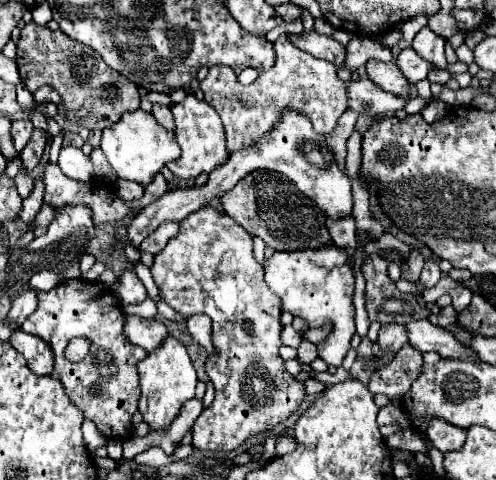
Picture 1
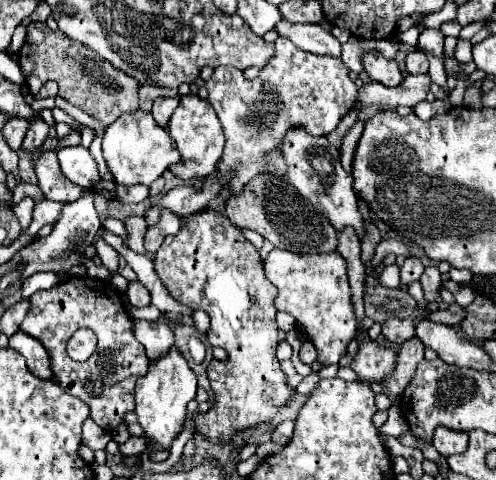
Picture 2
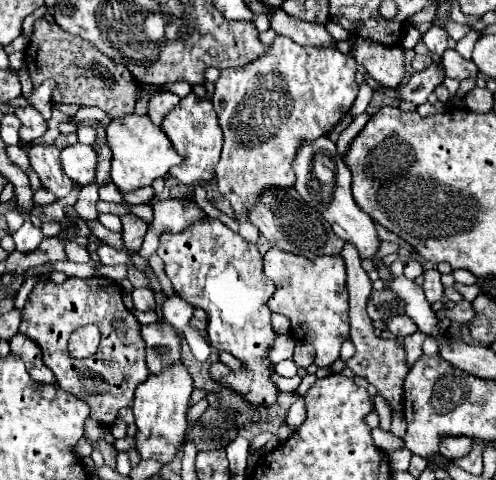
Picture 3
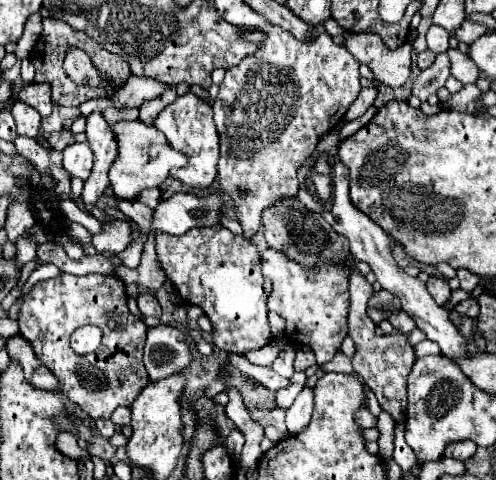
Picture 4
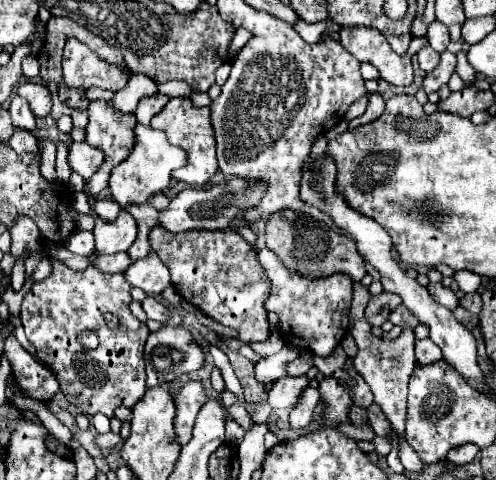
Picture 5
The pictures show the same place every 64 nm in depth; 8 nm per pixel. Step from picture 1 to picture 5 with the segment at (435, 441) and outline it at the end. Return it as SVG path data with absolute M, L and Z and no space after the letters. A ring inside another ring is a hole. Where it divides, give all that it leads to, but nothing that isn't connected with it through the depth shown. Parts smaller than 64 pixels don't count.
M466 444L466 446L454 448L452 452L448 452L448 460L454 464L468 464L476 458L478 452L480 452L480 448L476 448L476 444Z

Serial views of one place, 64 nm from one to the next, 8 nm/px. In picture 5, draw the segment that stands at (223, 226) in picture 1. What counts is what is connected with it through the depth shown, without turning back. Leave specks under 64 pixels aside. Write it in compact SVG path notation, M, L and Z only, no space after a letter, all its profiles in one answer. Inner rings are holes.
M154 226L150 246L170 268L172 284L186 302L222 326L236 328L240 332L238 338L244 342L264 342L270 336L264 310L270 284L256 250L236 230L188 230L174 234L162 226Z

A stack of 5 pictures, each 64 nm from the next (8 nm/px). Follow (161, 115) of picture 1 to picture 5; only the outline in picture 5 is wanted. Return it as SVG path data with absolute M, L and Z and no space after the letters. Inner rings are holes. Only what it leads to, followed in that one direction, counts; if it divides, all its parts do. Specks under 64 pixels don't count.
M152 94L152 96L144 96L144 98L140 98L140 102L138 102L138 108L136 108L136 118L138 118L138 122L140 124L150 124L150 120L152 120L152 116L154 114L158 114L166 104L168 104L168 96L164 96L164 94Z

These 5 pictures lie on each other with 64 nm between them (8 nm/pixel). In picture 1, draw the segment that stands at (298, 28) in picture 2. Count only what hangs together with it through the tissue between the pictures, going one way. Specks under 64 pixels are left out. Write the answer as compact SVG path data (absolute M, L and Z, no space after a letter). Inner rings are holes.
M312 30L312 32L302 32L302 34L290 34L290 40L294 46L302 48L304 52L308 52L316 58L344 66L344 46L338 44L330 36L324 36L324 34L318 34L316 30Z

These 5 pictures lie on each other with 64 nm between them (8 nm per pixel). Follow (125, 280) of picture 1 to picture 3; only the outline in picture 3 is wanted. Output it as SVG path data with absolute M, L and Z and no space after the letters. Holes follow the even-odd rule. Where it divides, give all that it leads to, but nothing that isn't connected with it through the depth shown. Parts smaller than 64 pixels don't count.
M136 288L132 292L132 300L136 310L140 312L148 312L148 310L156 310L156 300L154 300L154 292L150 288Z

